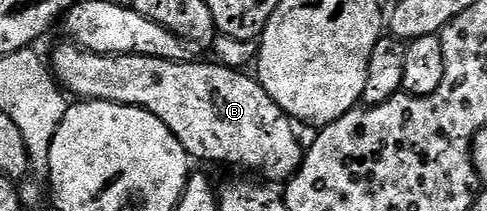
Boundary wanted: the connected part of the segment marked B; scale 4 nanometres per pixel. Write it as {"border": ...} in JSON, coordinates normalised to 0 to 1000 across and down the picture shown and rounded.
{"border":[[[148,199],[131,204],[121,213],[109,246],[105,336],[115,360],[117,393],[125,403],[136,441],[148,445],[152,436],[158,450],[152,460],[166,474],[218,474],[220,483],[236,483],[238,493],[271,493],[275,512],[300,512],[310,540],[318,540],[318,559],[326,559],[326,578],[335,578],[343,597],[343,616],[351,616],[359,635],[359,654],[372,678],[376,711],[388,725],[398,763],[431,758],[437,777],[489,777],[495,796],[513,796],[520,815],[538,815],[546,834],[542,848],[552,863],[569,863],[561,853],[577,853],[575,863],[591,858],[593,839],[604,834],[610,801],[618,791],[622,682],[610,668],[608,616],[612,621],[612,611],[606,602],[604,573],[593,564],[593,545],[573,507],[565,483],[565,464],[556,464],[556,445],[548,445],[548,427],[540,427],[536,393],[517,355],[483,322],[464,322],[452,294],[435,294],[437,303],[396,303],[398,294],[329,284],[326,275],[294,275],[292,265],[205,265],[193,246],[177,246],[175,232],[160,227]]]}

